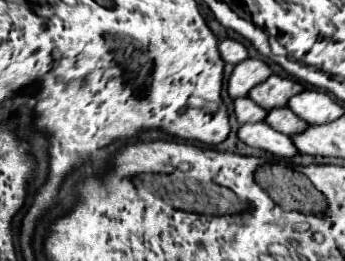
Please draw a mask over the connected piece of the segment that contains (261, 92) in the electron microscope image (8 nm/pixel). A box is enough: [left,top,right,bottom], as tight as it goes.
[249,75,303,109]

